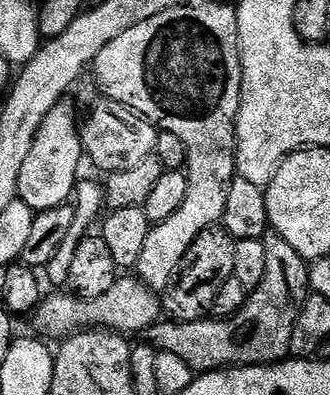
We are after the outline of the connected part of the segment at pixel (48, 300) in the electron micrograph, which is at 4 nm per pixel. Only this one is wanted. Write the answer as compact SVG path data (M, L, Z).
M124 274L116 279L114 286L102 294L102 298L79 300L74 295L45 295L36 308L34 319L41 337L60 336L67 338L81 330L111 330L121 334L128 332L147 333L162 316L162 300L151 288L147 288L135 275Z

